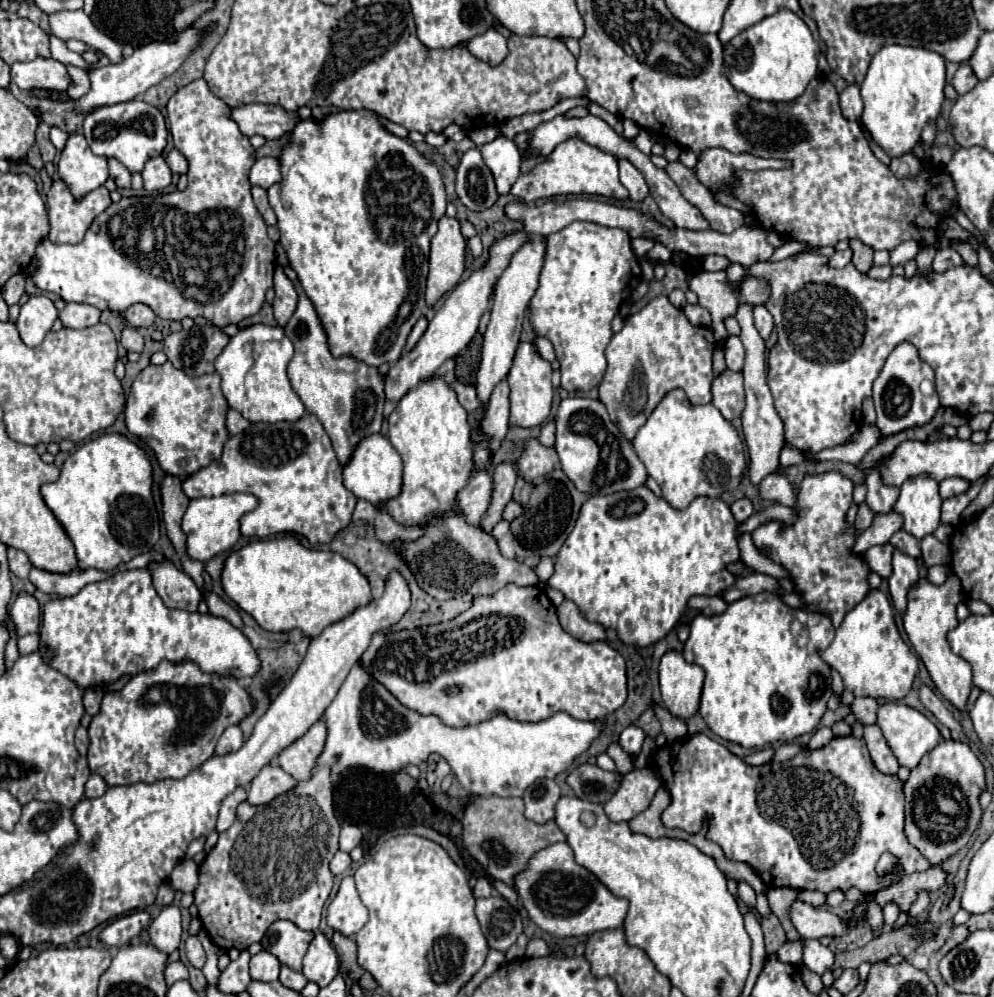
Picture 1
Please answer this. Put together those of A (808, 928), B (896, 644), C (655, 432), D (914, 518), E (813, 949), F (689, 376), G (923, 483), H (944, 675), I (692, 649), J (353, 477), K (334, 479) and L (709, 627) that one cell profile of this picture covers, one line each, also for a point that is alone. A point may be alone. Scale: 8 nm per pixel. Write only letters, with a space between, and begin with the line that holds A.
A
B
C
D G
E
F
H
I L
J
K

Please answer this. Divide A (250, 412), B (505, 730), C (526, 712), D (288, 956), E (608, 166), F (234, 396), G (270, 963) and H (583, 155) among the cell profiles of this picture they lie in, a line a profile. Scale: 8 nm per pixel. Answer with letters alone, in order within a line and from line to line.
A F
B
C
D
E H
G

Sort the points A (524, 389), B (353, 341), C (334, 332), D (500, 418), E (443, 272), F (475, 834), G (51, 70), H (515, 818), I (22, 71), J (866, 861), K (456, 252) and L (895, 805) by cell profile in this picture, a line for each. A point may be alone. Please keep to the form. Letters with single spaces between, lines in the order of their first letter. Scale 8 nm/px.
A
B C
D
E K
F H
G I
J L

